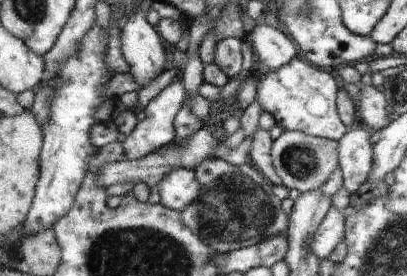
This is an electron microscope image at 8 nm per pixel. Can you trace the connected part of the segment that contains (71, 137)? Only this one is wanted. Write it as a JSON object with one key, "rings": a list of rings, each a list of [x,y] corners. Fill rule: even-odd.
{"rings":[[[96,21],[93,27],[85,34],[77,53],[70,57],[67,63],[64,63],[60,73],[57,75],[57,77],[63,78],[64,85],[53,96],[49,121],[44,126],[41,126],[43,141],[40,151],[40,176],[34,191],[32,206],[22,223],[22,231],[25,236],[33,236],[49,228],[53,229],[55,222],[65,216],[66,213],[69,213],[84,180],[89,160],[92,160],[92,155],[98,150],[90,140],[90,131],[97,123],[93,119],[93,113],[105,101],[103,100],[103,92],[113,76],[113,73],[107,69],[104,62],[108,49],[106,41],[105,33]]]}

